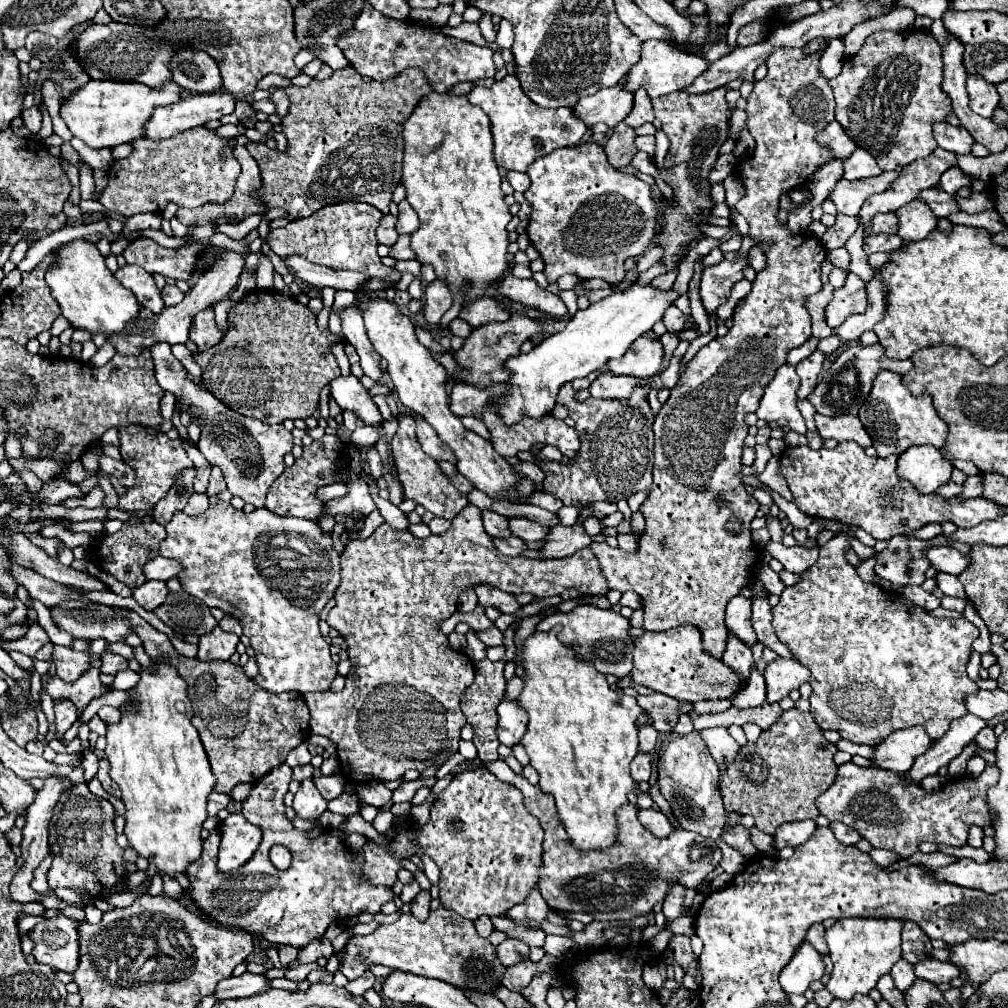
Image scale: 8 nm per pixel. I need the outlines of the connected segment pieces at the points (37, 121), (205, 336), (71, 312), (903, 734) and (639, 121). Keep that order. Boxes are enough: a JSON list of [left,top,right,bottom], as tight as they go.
[[22,105,42,133],[190,307,223,352],[46,239,140,335],[870,725,932,773],[624,89,654,127]]

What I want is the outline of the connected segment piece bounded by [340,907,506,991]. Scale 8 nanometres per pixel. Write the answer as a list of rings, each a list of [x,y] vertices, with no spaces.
[[[444,907],[430,911],[426,923],[420,923],[412,913],[408,913],[396,923],[380,925],[370,935],[352,937],[344,949],[340,971],[348,979],[356,979],[370,965],[386,965],[406,973],[440,979],[460,989],[470,987],[476,991],[494,991],[506,973],[506,967],[496,959],[496,947],[476,933],[474,921],[464,919]]]

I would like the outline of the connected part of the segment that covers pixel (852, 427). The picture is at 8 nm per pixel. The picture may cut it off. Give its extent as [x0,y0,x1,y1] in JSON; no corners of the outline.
[814,415,872,447]

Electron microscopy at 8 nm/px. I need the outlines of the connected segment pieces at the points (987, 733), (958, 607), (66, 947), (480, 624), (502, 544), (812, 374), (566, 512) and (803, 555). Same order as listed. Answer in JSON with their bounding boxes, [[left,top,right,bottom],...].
[[976,727,996,751],[941,596,966,613],[30,913,80,971],[460,605,492,631],[492,535,526,557],[796,351,824,399],[558,507,584,526],[766,541,818,575]]

